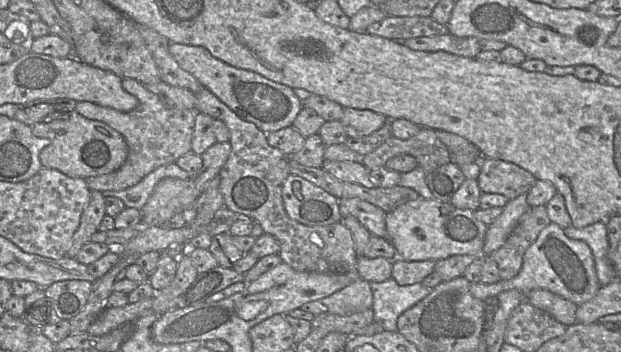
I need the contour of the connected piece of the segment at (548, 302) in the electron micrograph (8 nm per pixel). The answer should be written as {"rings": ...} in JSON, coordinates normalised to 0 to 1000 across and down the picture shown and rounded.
{"rings":[[[860,821],[844,838],[845,855],[881,886],[899,915],[918,926],[928,918],[929,866],[882,824]]]}

